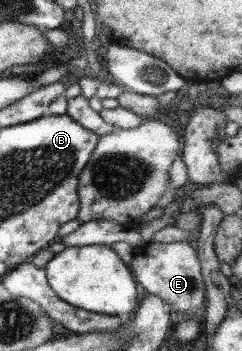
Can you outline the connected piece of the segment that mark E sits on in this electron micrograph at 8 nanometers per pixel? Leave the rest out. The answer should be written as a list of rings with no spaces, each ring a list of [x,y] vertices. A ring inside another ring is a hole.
[[[189,240],[178,242],[149,242],[134,253],[129,264],[131,273],[141,291],[160,297],[182,319],[193,315],[201,321],[205,307],[205,288],[194,245]]]

